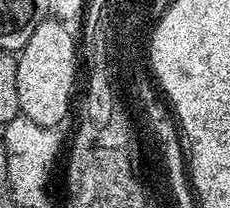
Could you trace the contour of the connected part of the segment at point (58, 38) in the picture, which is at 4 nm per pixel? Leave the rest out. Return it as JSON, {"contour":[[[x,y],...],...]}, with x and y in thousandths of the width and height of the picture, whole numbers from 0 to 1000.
{"contour":[[[204,87],[157,125],[139,183],[74,255],[70,418],[87,433],[91,553],[117,558],[157,606],[252,615],[265,577],[304,538],[304,476],[322,462],[322,380],[348,356],[348,250],[330,226],[330,173],[300,154],[291,120],[248,87]]]}

